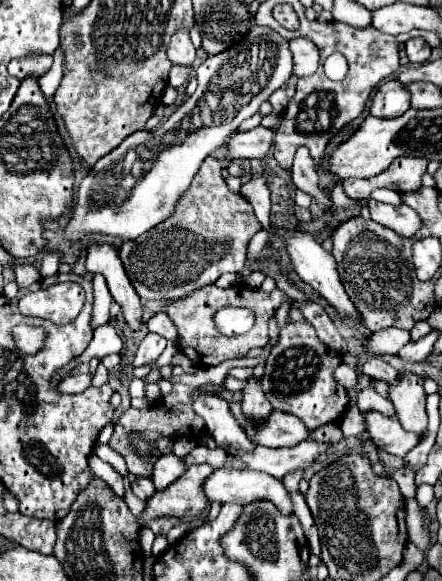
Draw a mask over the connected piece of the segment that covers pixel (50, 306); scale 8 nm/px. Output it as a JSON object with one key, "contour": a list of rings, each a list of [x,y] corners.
{"contour":[[[65,281],[51,285],[49,289],[27,293],[19,299],[19,311],[23,315],[49,319],[55,325],[73,321],[85,303],[85,291],[79,283]]]}

